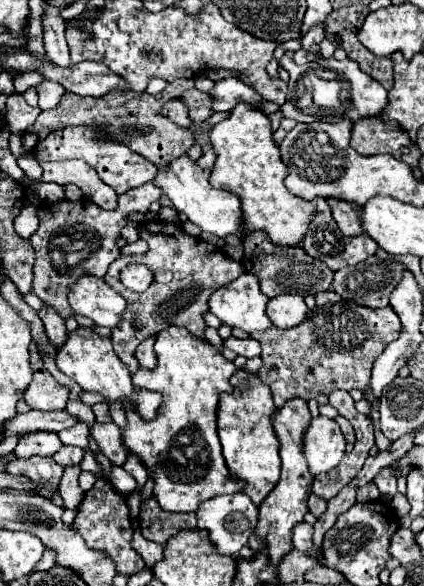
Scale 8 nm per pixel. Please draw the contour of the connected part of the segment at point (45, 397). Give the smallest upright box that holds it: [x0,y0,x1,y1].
[24,343,70,411]

